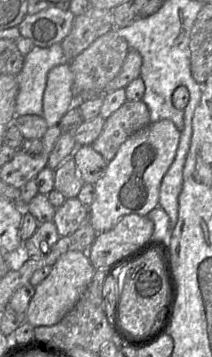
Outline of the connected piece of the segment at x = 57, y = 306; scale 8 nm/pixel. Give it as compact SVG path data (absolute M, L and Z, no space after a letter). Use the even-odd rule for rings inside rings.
M69 251L63 254L52 266L48 277L36 286L25 314L25 320L34 327L52 326L60 322L80 300L95 274L96 269L81 251Z

